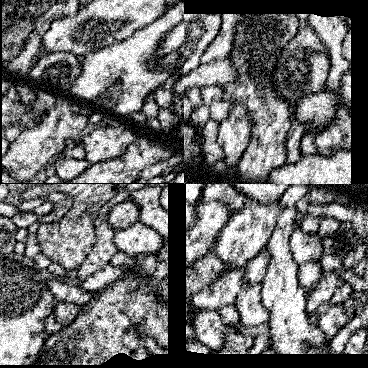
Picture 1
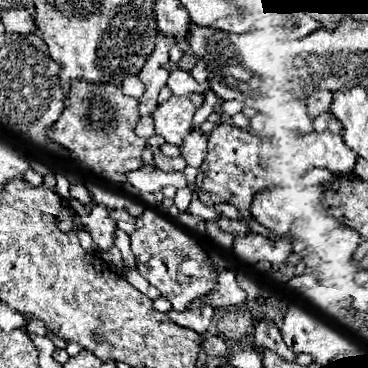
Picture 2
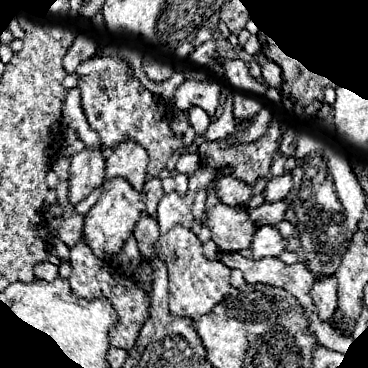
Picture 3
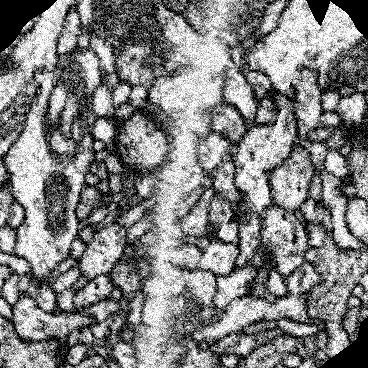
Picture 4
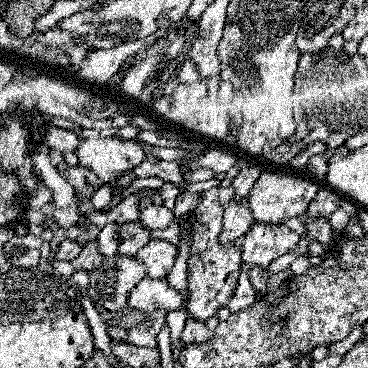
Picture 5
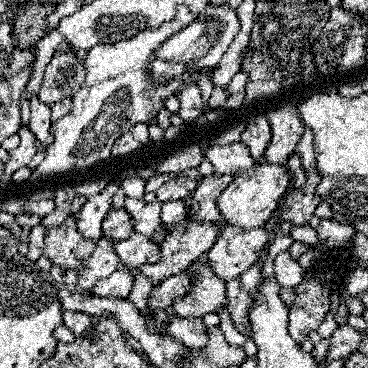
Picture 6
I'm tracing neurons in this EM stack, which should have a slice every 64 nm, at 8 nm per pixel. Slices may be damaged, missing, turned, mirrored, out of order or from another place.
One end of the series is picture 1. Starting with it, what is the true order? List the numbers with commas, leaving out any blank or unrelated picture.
1, 6, 4, 5, 3, 2

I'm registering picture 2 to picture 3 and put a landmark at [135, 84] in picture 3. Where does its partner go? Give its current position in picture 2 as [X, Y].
[193, 257]

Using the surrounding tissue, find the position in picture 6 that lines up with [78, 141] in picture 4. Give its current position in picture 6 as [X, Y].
[161, 90]

